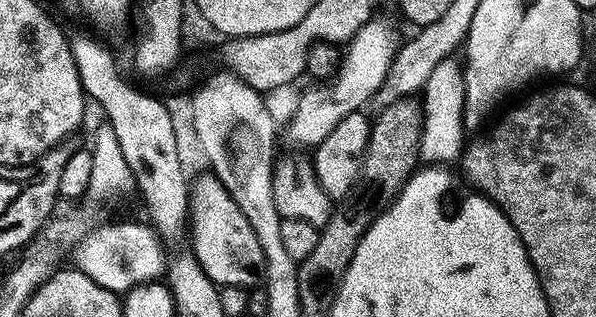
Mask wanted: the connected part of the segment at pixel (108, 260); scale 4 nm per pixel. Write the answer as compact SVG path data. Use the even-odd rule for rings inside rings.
M119 221L88 230L74 250L74 266L95 283L123 295L135 286L158 280L166 270L167 257L163 255L160 236L150 224L141 221Z

